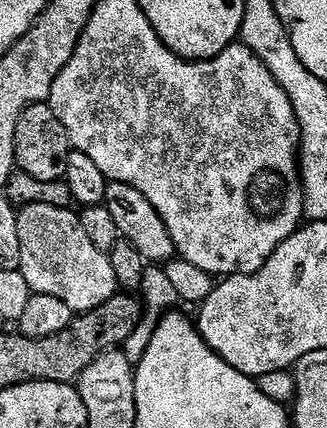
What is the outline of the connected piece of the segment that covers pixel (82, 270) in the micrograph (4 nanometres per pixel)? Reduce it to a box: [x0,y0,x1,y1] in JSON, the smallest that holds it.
[17,204,117,314]

